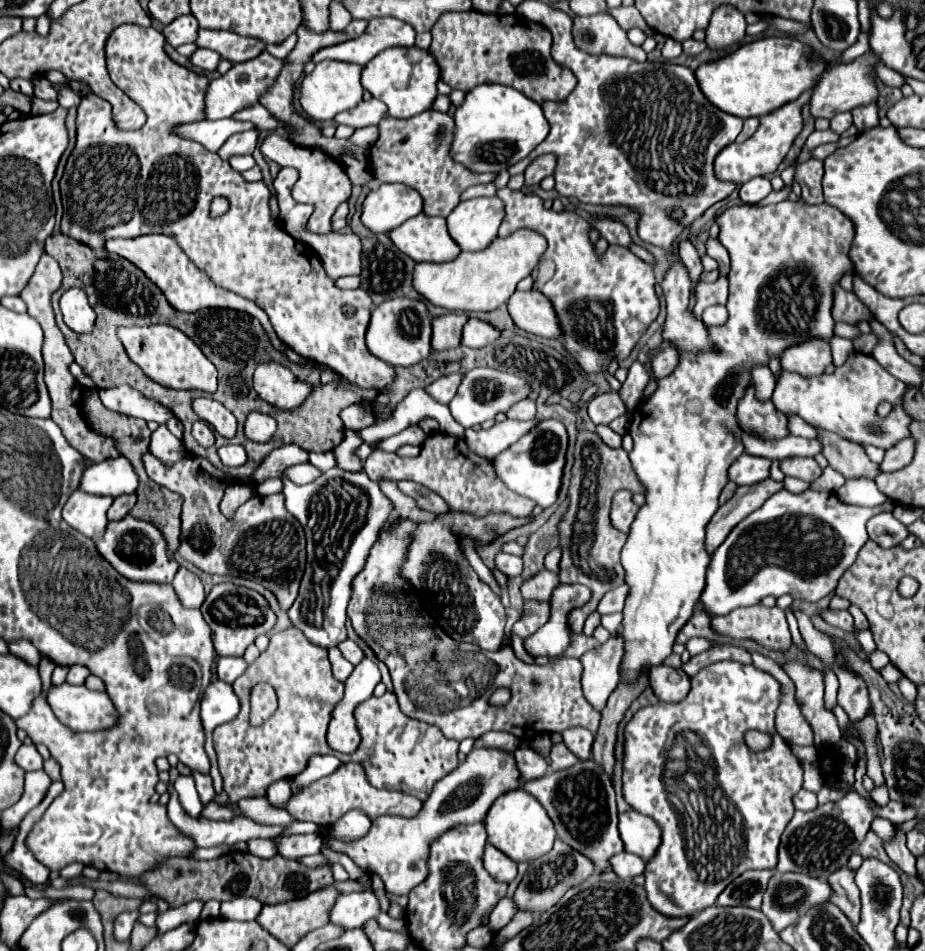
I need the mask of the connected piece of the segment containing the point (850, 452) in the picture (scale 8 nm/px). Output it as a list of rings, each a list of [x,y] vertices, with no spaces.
[[[816,428],[816,432],[818,432],[818,442],[822,444],[824,458],[844,478],[866,476],[866,478],[874,480],[880,474],[878,464],[870,462],[870,458],[866,456],[866,452],[860,444],[844,440],[842,436],[836,436],[822,428]]]

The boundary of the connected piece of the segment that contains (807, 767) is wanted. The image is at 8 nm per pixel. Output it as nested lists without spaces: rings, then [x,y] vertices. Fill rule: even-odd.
[[[802,762],[802,768],[804,768],[804,782],[802,782],[802,788],[812,790],[812,792],[818,792],[818,790],[824,786],[822,774],[818,772],[818,768],[814,768],[812,762]]]

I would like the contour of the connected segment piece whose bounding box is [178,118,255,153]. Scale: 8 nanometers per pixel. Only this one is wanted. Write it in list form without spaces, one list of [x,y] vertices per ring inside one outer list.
[[[225,118],[184,124],[178,128],[178,132],[184,136],[190,136],[192,140],[206,146],[208,151],[216,153],[231,135],[254,128],[251,122],[237,122],[234,119]]]

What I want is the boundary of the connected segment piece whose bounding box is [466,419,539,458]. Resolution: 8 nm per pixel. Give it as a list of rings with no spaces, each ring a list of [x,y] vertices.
[[[504,420],[488,430],[466,430],[466,440],[472,452],[486,456],[486,458],[496,458],[506,448],[510,448],[516,440],[520,440],[524,434],[528,434],[539,420],[518,421]]]

